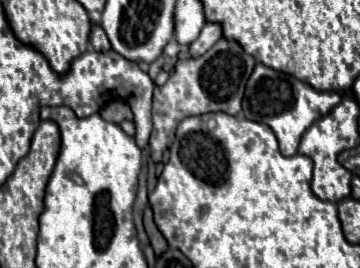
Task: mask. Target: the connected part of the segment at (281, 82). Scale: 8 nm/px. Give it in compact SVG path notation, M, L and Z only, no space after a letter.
M257 63L247 81L247 87L245 87L243 115L249 121L269 125L279 141L281 153L295 155L299 139L305 133L305 129L309 129L309 125L313 125L313 121L317 121L317 117L323 117L325 113L329 113L329 109L333 109L333 105L337 105L339 101L341 101L341 95L335 91L317 91L309 83L299 81L293 75L273 71L269 67Z

